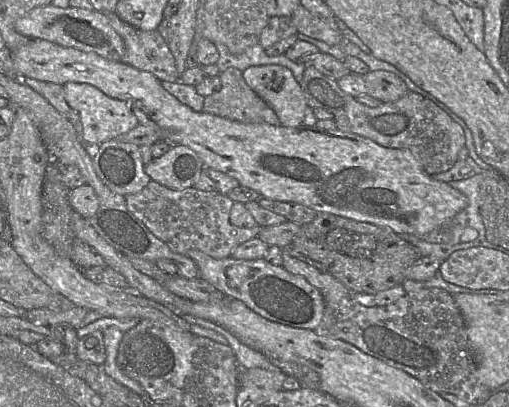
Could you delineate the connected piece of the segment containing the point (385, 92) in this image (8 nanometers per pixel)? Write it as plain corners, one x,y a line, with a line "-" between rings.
385,70
369,71
364,75
364,80
366,94
382,103
396,101
409,91
401,78

